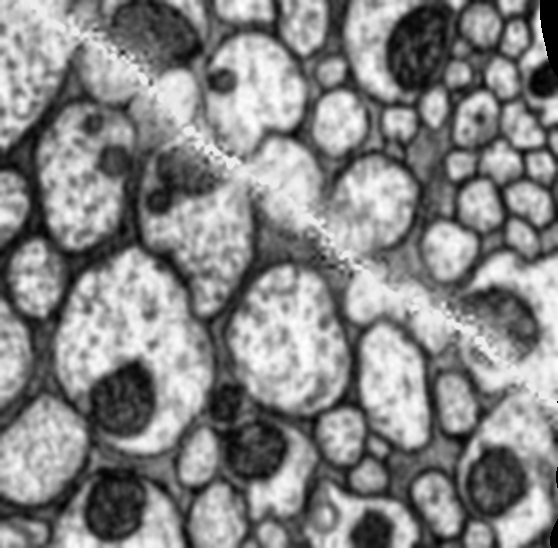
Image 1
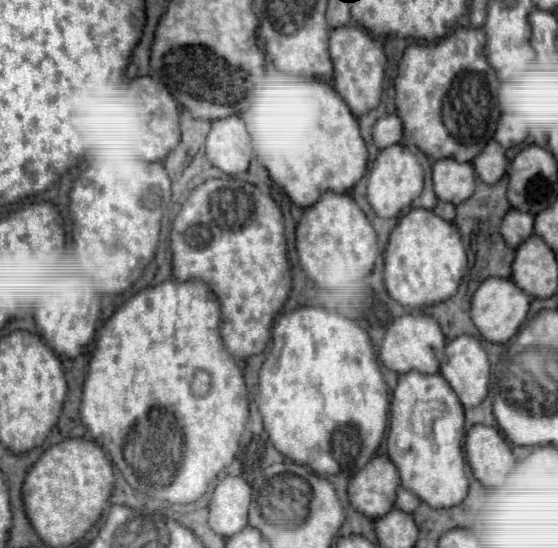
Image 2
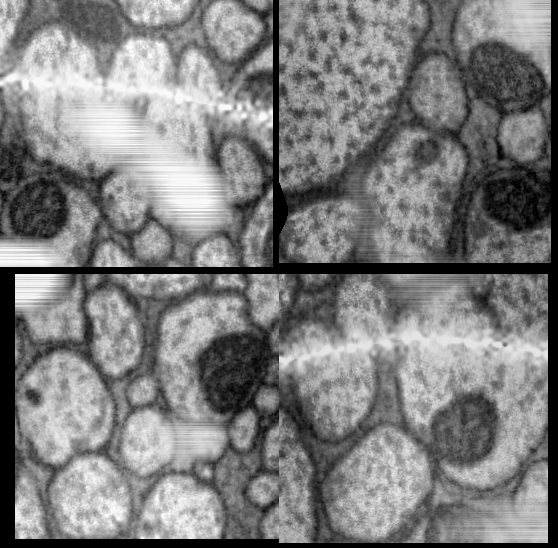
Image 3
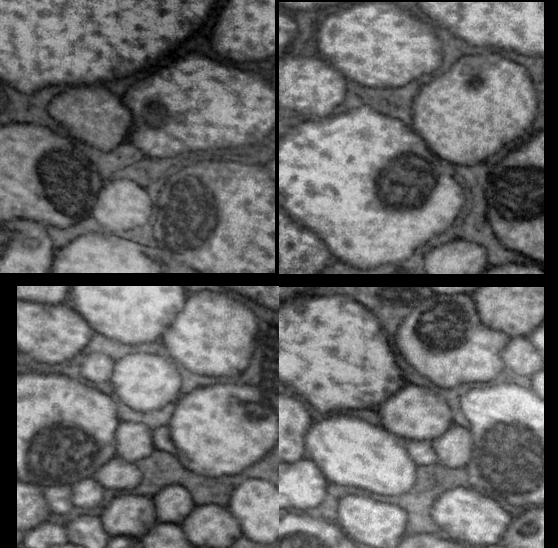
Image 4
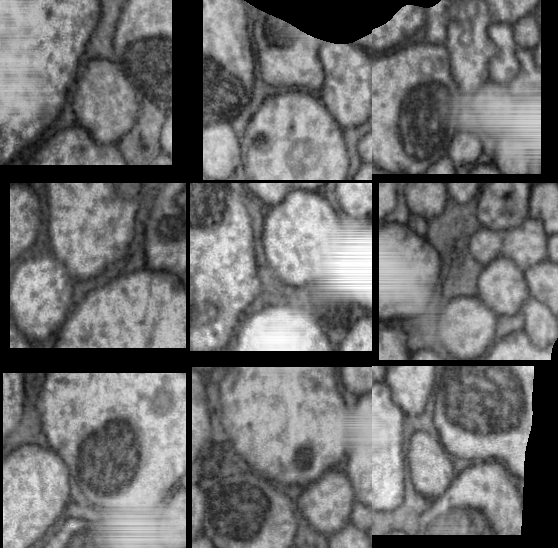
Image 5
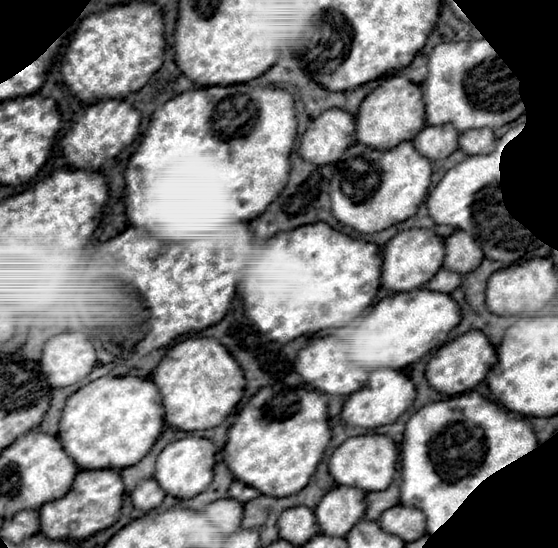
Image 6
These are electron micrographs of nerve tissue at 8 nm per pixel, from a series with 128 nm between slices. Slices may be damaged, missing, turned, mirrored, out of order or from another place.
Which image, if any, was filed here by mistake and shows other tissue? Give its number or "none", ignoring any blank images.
none

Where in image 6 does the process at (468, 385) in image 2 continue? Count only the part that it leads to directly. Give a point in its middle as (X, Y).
(389, 393)

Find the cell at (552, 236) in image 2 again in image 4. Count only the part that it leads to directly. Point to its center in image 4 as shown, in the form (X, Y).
(165, 547)

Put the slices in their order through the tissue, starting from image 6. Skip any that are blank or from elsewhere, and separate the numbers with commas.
6, 4, 3, 1, 5, 2

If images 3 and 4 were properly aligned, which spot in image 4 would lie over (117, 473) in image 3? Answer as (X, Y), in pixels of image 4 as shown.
(185, 361)

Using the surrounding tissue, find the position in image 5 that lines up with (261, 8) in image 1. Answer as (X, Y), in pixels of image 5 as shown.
(305, 71)

